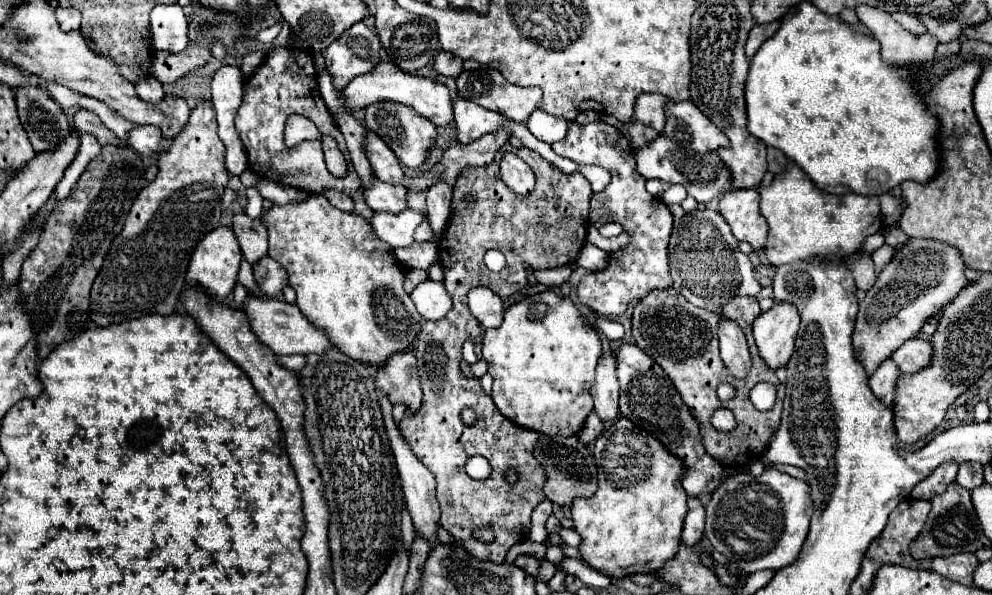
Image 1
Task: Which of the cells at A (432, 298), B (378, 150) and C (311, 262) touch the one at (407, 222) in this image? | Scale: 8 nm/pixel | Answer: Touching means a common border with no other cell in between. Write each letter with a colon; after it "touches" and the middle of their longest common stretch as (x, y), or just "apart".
A: apart
B: apart
C: touches (378, 237)

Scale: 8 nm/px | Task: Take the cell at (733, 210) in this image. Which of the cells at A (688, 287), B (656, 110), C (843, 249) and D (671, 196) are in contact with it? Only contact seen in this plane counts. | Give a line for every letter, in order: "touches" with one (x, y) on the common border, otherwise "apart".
A: touches (728, 225)
B: apart
C: touches (763, 216)
D: apart

